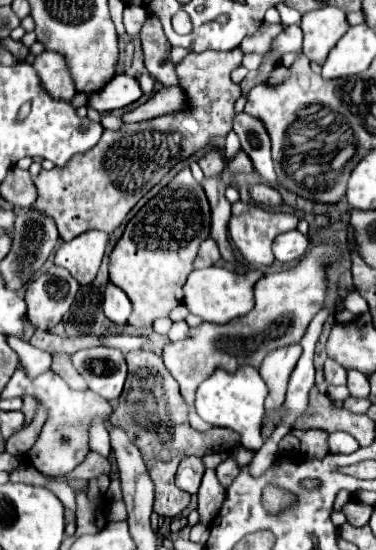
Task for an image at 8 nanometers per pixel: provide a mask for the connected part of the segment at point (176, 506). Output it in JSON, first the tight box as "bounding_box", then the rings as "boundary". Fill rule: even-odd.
{"bounding_box":[111,350,239,518],"boundary":[[[137,350],[127,354],[127,380],[123,394],[119,396],[119,406],[115,408],[111,416],[111,424],[121,424],[127,428],[127,434],[139,450],[147,450],[147,466],[151,472],[151,478],[155,482],[155,512],[159,516],[175,518],[181,514],[187,506],[191,496],[187,492],[181,492],[177,486],[173,486],[173,476],[179,466],[179,462],[185,456],[193,454],[205,454],[209,450],[221,452],[233,450],[239,446],[239,434],[231,432],[229,428],[213,428],[209,432],[197,432],[189,426],[187,420],[187,406],[181,404],[179,384],[175,378],[167,372],[161,356],[157,356],[151,350]]]}

